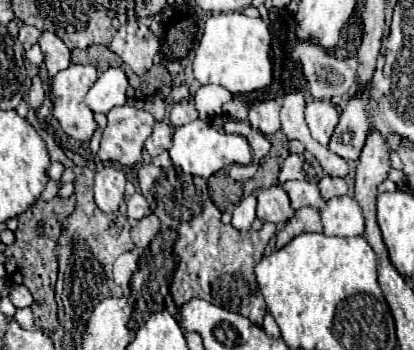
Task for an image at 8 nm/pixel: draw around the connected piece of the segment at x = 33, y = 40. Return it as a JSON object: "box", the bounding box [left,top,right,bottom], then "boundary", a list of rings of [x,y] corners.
{"box":[18,25,40,49],"boundary":[[[22,25],[22,27],[20,27],[20,35],[18,35],[18,39],[20,39],[20,43],[24,45],[24,49],[30,49],[32,45],[38,43],[38,39],[40,39],[40,31],[38,31],[36,27],[32,27],[32,25]]]}

